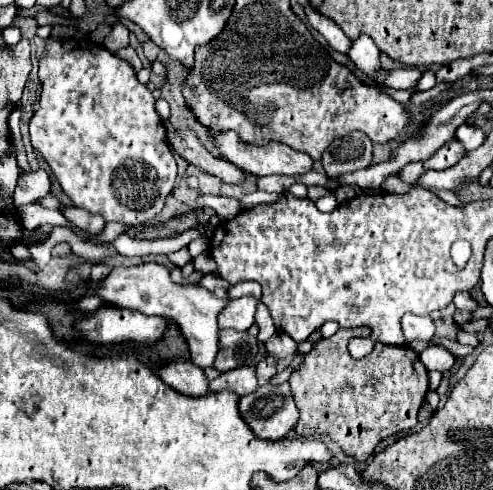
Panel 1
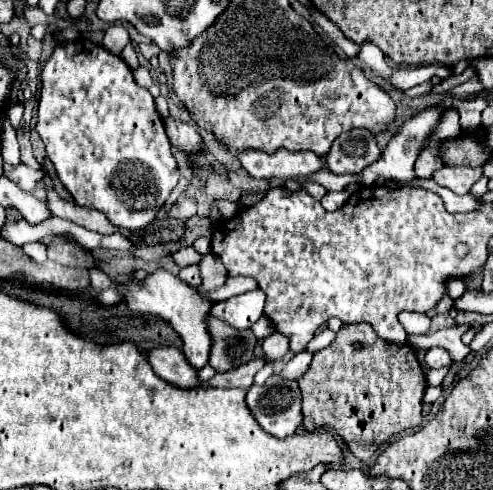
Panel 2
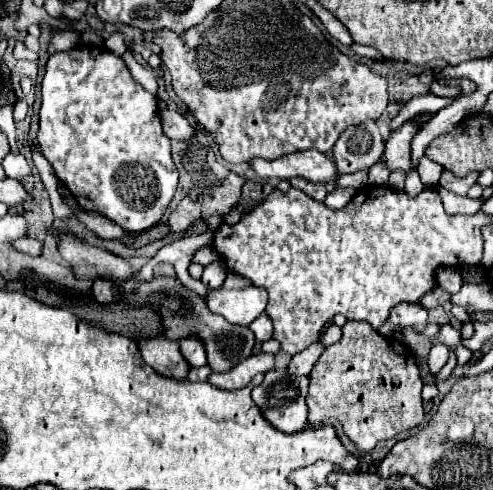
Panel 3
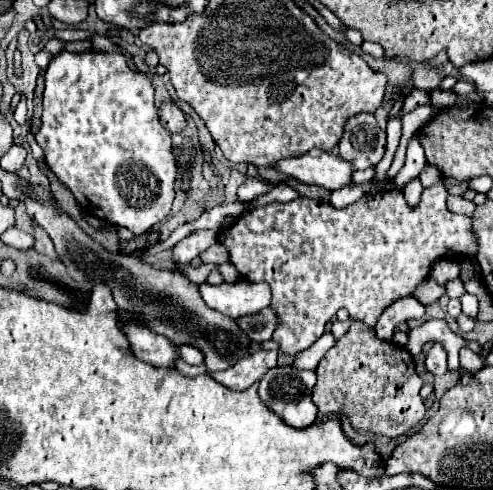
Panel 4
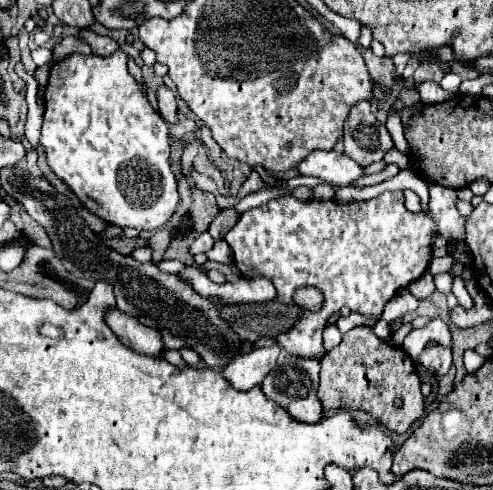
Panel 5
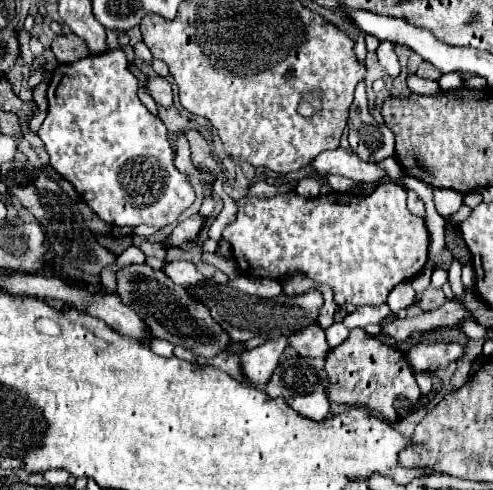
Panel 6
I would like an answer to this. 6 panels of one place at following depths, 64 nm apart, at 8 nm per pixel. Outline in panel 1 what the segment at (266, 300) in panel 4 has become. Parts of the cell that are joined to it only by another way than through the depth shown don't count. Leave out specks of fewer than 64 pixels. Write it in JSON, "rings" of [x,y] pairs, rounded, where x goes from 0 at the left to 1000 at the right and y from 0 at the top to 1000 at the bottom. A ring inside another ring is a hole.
{"rings":[[[491,604],[467,612],[467,620],[458,620],[442,645],[442,665],[495,678],[515,661],[519,629],[523,629],[523,612],[515,604]]]}

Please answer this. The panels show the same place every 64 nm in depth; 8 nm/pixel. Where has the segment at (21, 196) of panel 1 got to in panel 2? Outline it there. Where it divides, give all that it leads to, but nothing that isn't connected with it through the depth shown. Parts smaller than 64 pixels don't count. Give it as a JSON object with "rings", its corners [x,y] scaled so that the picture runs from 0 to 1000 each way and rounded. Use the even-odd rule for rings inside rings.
{"rings":[[[41,331],[37,339],[20,339],[20,335],[8,335],[8,355],[24,367],[24,371],[32,371],[41,384],[49,384],[57,396],[65,396],[65,388],[69,388],[69,380],[77,376],[77,371],[85,371],[85,347],[65,347],[65,343],[57,343],[49,331]]]}

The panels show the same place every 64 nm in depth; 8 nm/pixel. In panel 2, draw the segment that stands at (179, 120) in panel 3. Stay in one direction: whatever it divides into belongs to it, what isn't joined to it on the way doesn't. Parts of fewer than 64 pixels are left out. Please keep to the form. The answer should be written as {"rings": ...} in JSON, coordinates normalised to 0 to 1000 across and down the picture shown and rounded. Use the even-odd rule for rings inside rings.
{"rings":[[[341,237],[341,241],[333,241],[333,261],[337,261],[337,278],[345,282],[345,290],[353,298],[361,298],[365,306],[373,306],[381,318],[394,318],[402,306],[414,302],[410,282],[394,265],[394,257]]]}

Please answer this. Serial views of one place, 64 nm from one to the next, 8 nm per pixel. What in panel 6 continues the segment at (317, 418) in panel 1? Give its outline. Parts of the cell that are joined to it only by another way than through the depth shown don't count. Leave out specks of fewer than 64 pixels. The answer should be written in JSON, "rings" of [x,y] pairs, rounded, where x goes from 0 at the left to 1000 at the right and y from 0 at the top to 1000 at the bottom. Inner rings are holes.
{"rings":[[[718,669],[706,694],[669,714],[661,727],[661,759],[669,767],[665,808],[669,820],[710,824],[710,829],[742,829],[751,837],[767,837],[787,861],[811,857],[803,837],[803,816],[824,812],[832,820],[848,820],[852,796],[840,776],[840,759],[824,739],[819,722],[771,690],[742,682],[730,669]]]}

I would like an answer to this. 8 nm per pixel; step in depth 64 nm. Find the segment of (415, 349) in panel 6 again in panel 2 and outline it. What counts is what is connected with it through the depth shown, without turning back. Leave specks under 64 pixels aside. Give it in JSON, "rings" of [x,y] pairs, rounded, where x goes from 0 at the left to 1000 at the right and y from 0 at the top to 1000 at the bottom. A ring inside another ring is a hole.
{"rings":[[[872,710],[864,722],[868,751],[897,751],[897,747],[909,747],[913,739],[917,739],[917,731],[901,710]]]}

